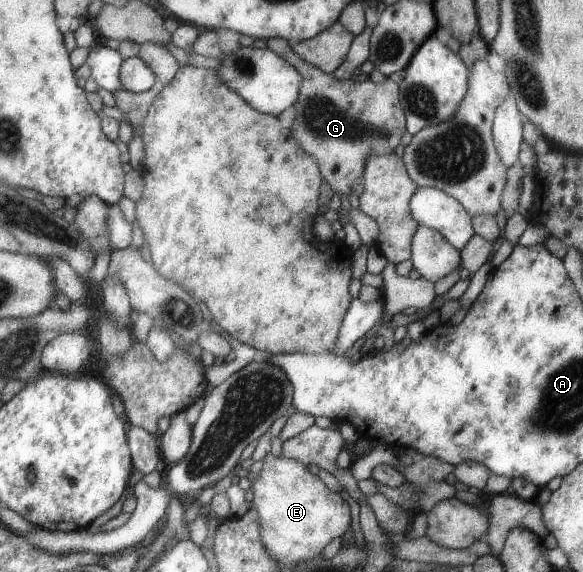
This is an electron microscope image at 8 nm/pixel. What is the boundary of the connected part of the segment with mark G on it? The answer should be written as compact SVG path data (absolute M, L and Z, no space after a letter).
M270 38L267 47L291 62L303 77L299 99L293 105L296 116L292 133L300 137L300 145L318 161L324 179L335 193L360 195L365 188L363 171L368 156L374 152L394 152L406 131L407 117L404 117L400 107L399 86L390 79L381 84L370 79L365 82L356 81L355 78L337 80L333 74L324 73L300 57L284 38Z

